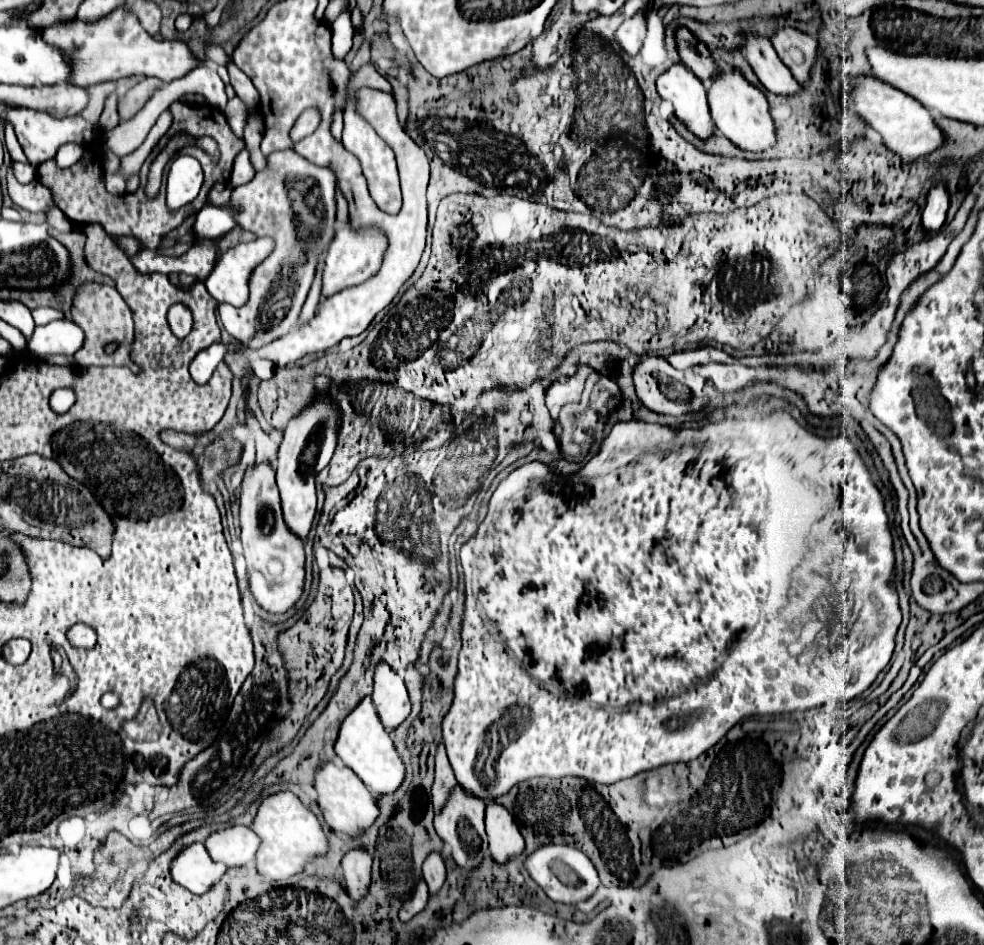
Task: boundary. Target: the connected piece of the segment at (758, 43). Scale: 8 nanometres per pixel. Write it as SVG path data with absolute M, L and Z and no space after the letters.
M748 38L746 40L746 58L748 58L748 64L752 66L754 74L758 76L758 80L762 82L762 86L768 92L772 92L776 96L784 96L784 98L800 94L802 86L796 82L796 78L792 76L788 66L784 66L784 62L780 62L770 40Z

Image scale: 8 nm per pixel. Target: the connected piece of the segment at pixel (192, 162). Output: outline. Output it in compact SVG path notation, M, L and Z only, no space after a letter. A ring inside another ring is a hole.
M178 156L168 170L166 206L174 214L188 202L192 202L202 186L200 162L192 156Z

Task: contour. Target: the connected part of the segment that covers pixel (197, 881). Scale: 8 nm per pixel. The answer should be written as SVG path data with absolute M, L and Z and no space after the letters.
M200 842L186 848L174 862L172 862L172 878L180 882L194 894L206 894L212 884L222 880L226 874L226 866L222 862L212 862L208 850Z

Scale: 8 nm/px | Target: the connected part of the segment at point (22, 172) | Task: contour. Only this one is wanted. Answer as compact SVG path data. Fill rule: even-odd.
M17 162L13 166L13 173L18 182L28 184L33 180L35 171L30 164Z

